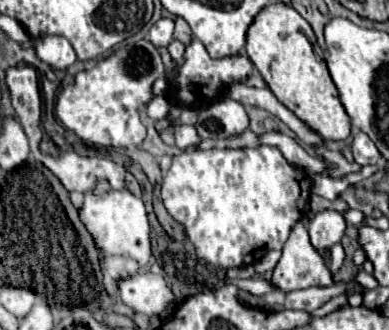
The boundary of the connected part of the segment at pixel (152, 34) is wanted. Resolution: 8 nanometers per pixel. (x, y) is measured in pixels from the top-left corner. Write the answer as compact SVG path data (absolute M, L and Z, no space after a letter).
M159 19L149 31L149 41L155 47L169 47L173 41L173 19Z

